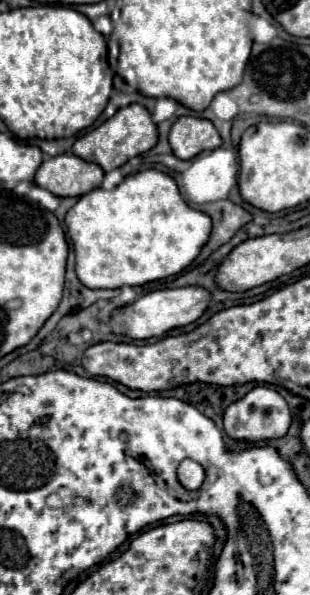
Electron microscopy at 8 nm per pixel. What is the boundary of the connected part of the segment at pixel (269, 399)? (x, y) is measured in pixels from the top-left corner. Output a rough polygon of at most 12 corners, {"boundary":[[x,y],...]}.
{"boundary":[[254,387],[226,407],[236,441],[286,435],[292,421],[278,391]]}

